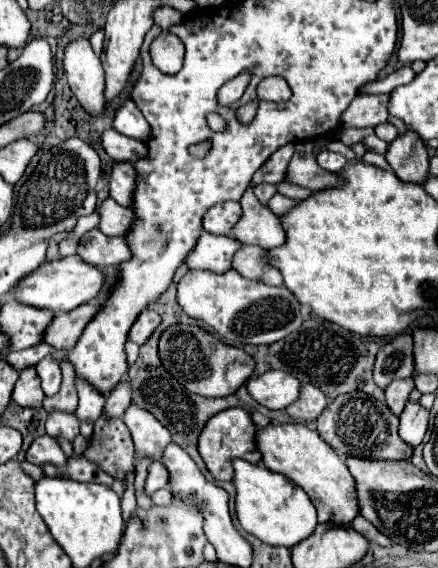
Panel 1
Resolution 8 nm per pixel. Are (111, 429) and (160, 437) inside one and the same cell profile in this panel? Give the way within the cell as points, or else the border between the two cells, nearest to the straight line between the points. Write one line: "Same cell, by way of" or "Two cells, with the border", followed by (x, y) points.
Two cells, with the border (120, 417), (120, 419), (125, 423), (125, 426), (127, 426), (128, 431), (131, 433), (134, 442), (134, 453), (137, 458)

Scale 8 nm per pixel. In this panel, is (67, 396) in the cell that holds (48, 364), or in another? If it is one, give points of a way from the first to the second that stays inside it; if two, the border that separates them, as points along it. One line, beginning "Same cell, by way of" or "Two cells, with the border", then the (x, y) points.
Two cells, with the border (46, 397), (54, 396), (55, 394), (57, 394), (57, 392), (59, 392), (59, 388), (62, 382), (62, 370), (59, 362)

